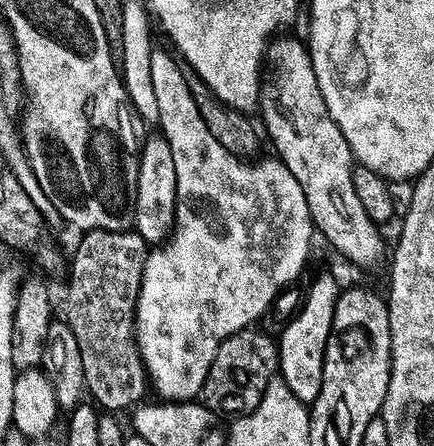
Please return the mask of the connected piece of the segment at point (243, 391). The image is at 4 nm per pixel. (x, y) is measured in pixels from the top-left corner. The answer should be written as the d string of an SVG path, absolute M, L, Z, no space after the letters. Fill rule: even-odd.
M258 328L238 330L228 336L216 348L216 356L208 368L208 376L202 385L202 405L219 416L250 414L260 404L270 381L278 374L278 343L272 337L261 334Z

